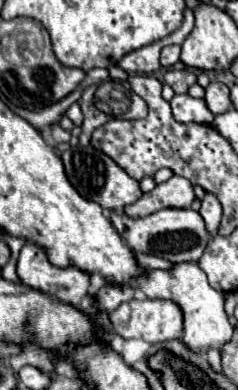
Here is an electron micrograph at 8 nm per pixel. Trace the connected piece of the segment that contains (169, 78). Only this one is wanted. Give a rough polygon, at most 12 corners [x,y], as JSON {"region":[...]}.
{"region":[[168,70],[164,80],[176,94],[196,82],[190,70]]}

